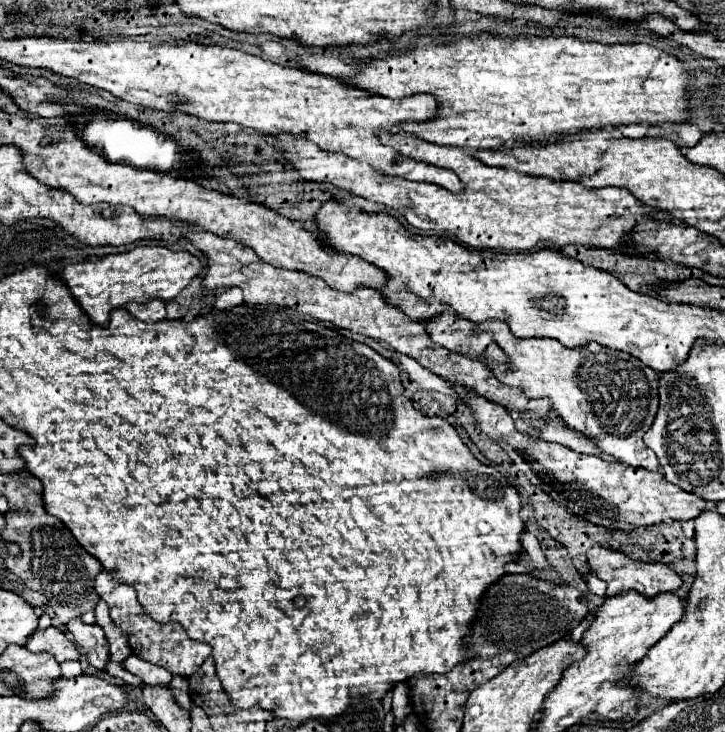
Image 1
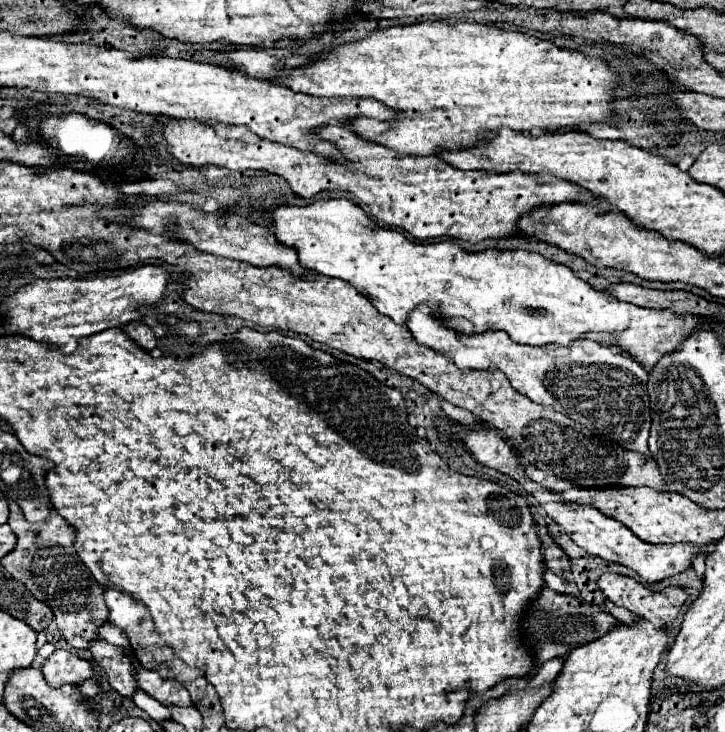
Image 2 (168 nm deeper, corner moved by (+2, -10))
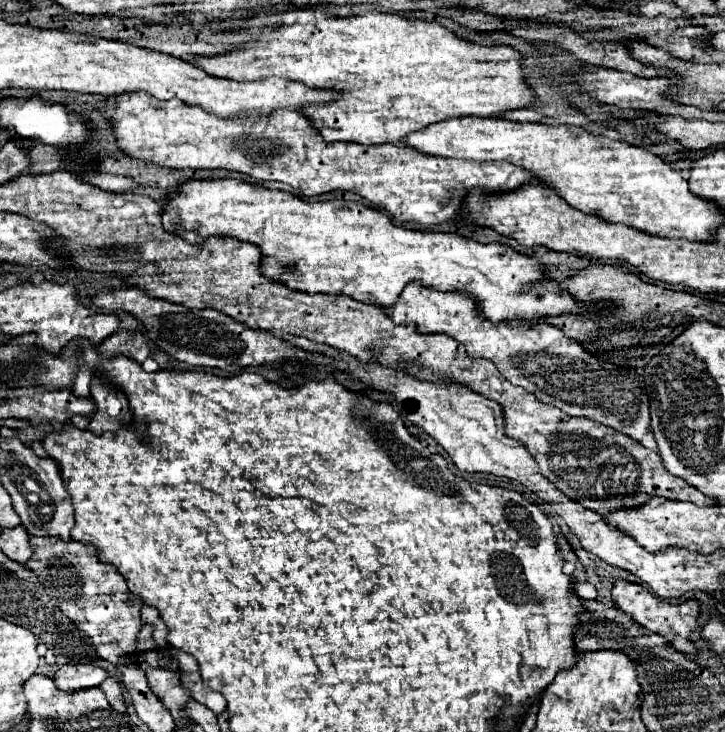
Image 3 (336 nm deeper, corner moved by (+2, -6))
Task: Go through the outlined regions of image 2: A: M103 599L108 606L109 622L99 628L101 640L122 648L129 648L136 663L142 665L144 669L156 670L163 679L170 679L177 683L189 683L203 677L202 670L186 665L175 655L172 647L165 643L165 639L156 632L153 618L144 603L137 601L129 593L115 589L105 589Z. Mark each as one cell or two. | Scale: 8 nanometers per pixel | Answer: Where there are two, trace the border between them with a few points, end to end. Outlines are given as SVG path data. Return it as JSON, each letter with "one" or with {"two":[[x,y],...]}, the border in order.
{"A":{"two":[[108,622],[117,626],[127,636],[129,647]]}}

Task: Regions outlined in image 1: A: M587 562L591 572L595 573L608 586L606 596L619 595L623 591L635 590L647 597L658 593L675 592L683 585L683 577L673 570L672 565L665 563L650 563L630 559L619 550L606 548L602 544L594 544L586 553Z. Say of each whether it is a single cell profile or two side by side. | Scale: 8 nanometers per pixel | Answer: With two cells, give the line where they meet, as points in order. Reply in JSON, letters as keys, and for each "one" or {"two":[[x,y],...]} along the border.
{"A":"one"}

